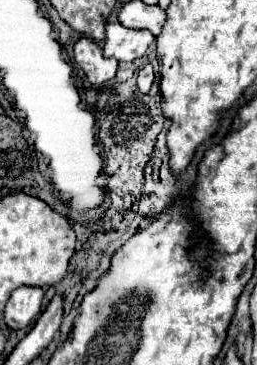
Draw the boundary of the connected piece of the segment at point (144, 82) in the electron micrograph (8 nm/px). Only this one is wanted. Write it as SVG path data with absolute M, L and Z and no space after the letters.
M148 63L148 65L144 65L142 71L138 73L138 89L140 89L142 93L148 93L152 81L154 81L154 69L152 69L152 65Z

